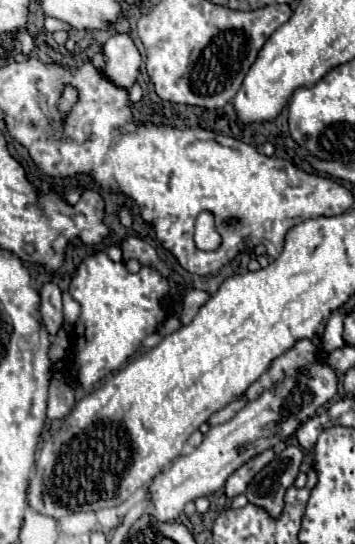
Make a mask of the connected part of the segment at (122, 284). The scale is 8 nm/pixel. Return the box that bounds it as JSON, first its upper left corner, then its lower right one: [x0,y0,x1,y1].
[69,251,169,391]

